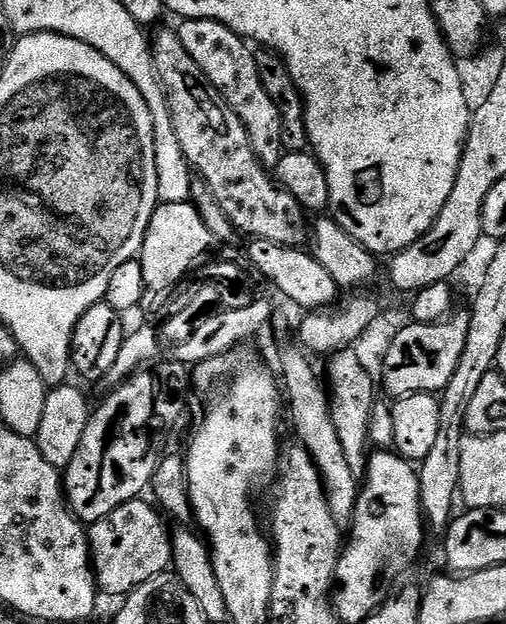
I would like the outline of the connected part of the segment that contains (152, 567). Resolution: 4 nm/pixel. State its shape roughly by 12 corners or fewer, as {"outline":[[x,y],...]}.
{"outline":[[137,497],[90,523],[95,585],[116,600],[168,573],[164,515]]}

